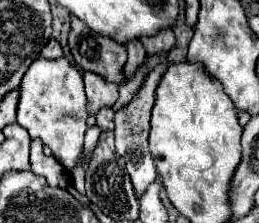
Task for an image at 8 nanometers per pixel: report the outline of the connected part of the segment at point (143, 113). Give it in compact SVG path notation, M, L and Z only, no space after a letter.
M165 59L165 61L161 61L159 65L155 65L155 67L147 73L147 77L145 77L141 89L135 93L135 97L133 97L125 107L121 107L119 111L115 111L115 143L117 143L117 153L123 155L123 159L125 159L125 163L127 163L127 171L129 171L129 175L131 175L131 181L133 181L133 187L135 187L137 197L139 197L139 195L145 191L145 187L147 187L149 183L153 183L155 177L157 177L157 173L155 173L155 163L153 163L153 157L151 157L151 153L149 153L149 141L147 141L147 137L149 137L151 107L153 107L153 101L155 101L153 93L155 93L155 89L157 89L157 83L159 83L161 75L163 75L165 69L167 69L167 63L169 63L169 61Z

